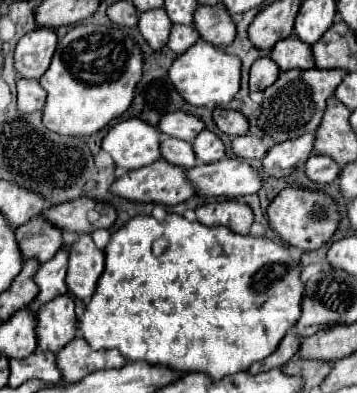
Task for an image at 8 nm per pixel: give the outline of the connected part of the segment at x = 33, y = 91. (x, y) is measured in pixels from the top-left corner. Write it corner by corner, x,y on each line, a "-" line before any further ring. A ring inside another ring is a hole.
17,79
17,107
23,113
43,109
47,93
41,91
37,79

